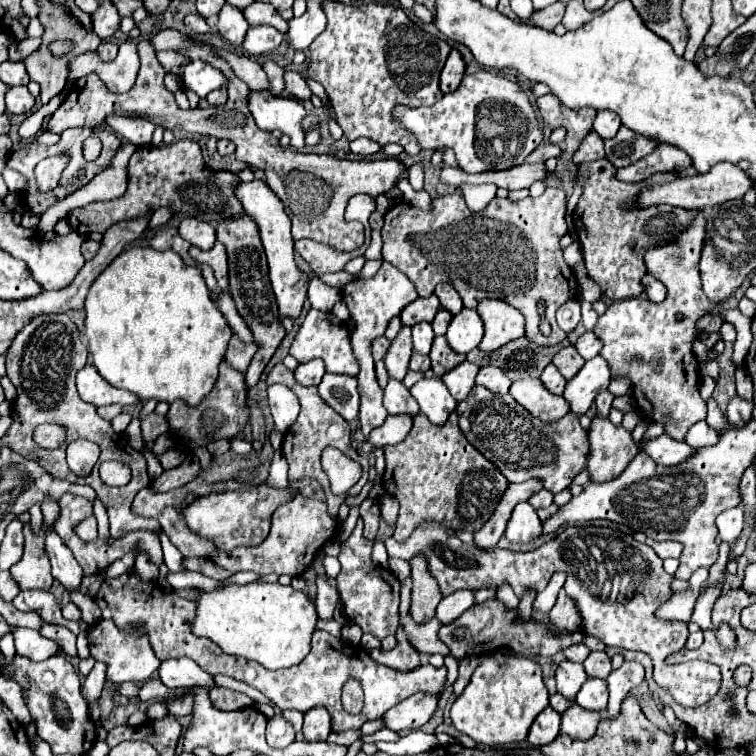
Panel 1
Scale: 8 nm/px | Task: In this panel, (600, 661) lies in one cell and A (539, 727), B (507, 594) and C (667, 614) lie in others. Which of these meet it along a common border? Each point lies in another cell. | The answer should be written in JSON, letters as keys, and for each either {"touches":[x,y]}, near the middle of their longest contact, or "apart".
{"A":"apart","B":"apart","C":"apart"}

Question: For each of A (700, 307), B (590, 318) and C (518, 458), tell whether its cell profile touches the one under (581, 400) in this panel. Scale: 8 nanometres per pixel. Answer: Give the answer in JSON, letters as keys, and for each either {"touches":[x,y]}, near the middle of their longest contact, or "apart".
{"A":{"touches":[608,364]},"B":"apart","C":{"touches":[574,413]}}

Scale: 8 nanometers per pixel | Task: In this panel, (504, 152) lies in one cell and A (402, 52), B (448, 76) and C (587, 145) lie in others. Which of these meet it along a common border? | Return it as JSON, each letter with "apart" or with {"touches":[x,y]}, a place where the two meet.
{"A":{"touches":[407,126]},"B":{"touches":[458,85]},"C":"apart"}

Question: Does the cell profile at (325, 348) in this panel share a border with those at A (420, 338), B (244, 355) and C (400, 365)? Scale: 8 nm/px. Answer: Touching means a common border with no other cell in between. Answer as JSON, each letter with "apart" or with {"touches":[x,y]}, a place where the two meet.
{"A":"apart","B":"apart","C":"apart"}

